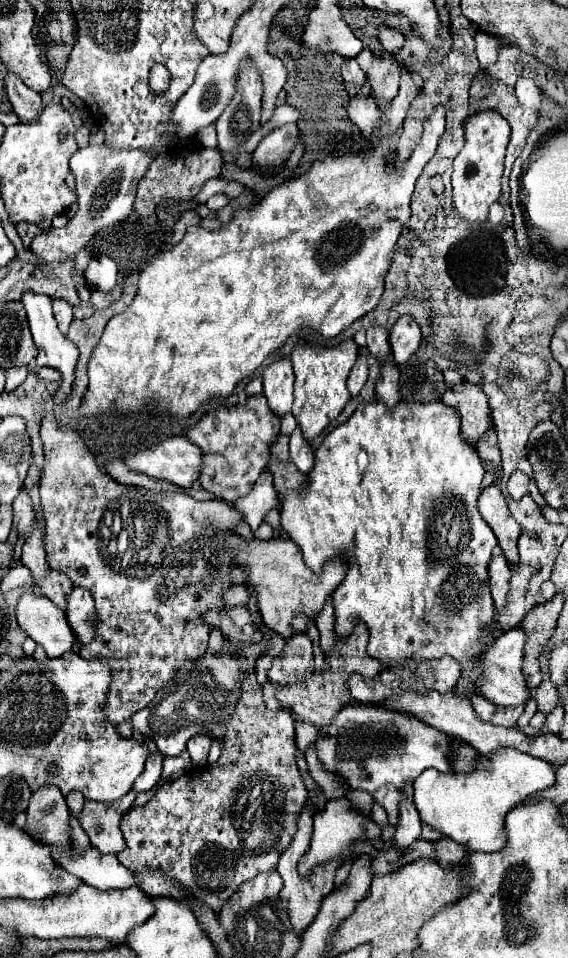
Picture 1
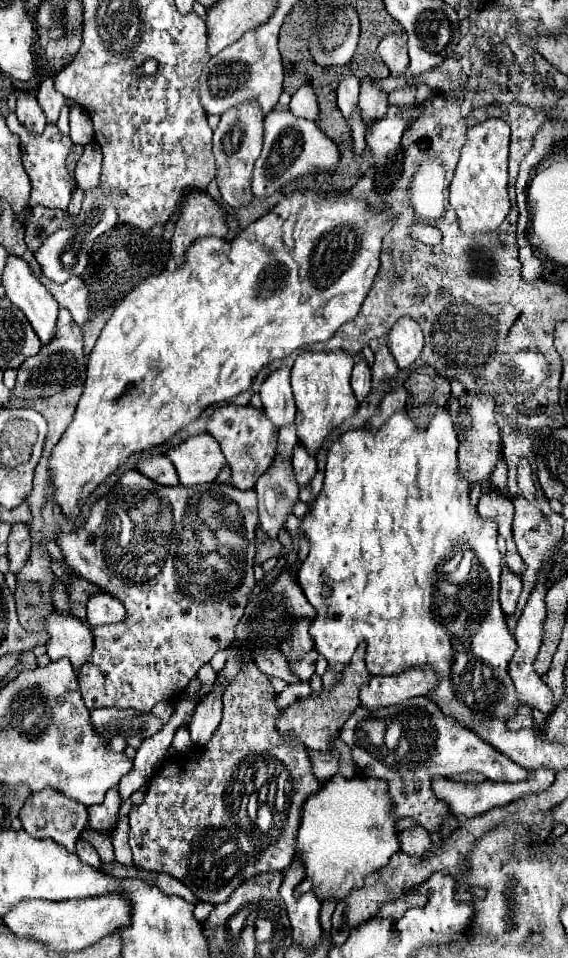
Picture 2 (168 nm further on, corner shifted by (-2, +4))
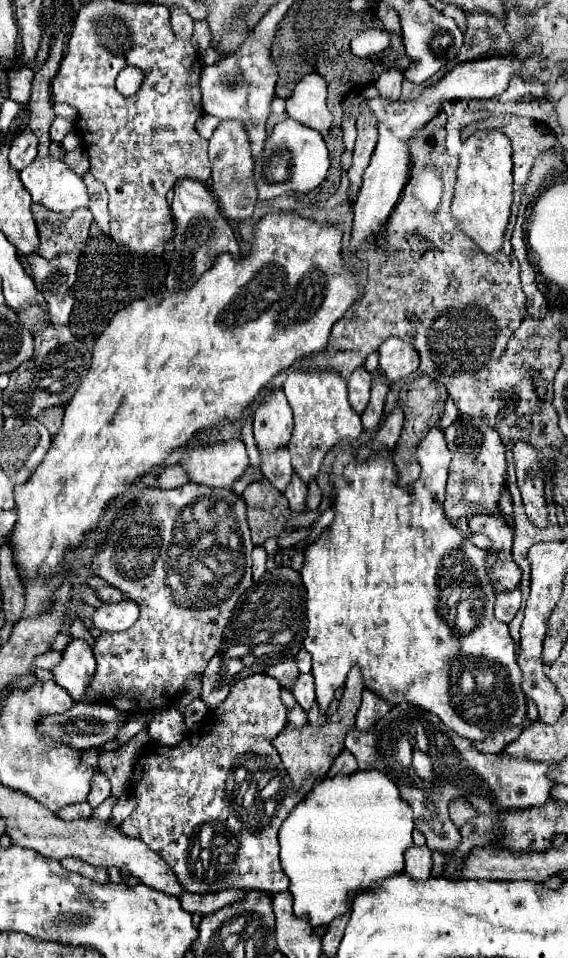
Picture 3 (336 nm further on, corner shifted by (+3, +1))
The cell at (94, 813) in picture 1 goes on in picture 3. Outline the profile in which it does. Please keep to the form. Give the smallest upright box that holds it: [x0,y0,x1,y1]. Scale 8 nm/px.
[87,775,111,809]

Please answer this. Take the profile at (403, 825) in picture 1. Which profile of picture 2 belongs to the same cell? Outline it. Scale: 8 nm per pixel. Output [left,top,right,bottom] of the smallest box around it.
[400,828,432,856]

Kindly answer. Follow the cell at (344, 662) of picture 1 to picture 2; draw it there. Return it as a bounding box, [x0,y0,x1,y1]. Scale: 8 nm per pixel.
[276,648,370,752]

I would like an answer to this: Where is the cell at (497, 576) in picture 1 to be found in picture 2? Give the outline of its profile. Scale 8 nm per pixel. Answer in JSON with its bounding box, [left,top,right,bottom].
[500,566,522,616]

